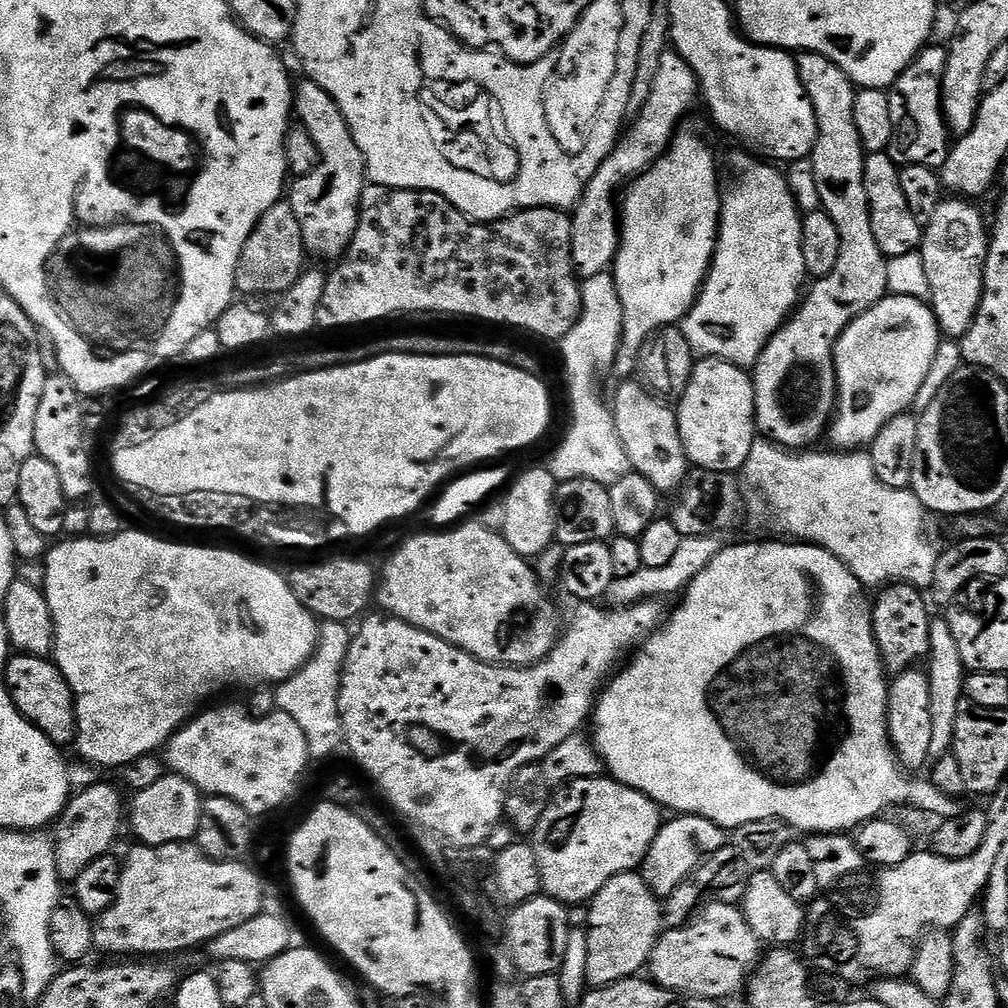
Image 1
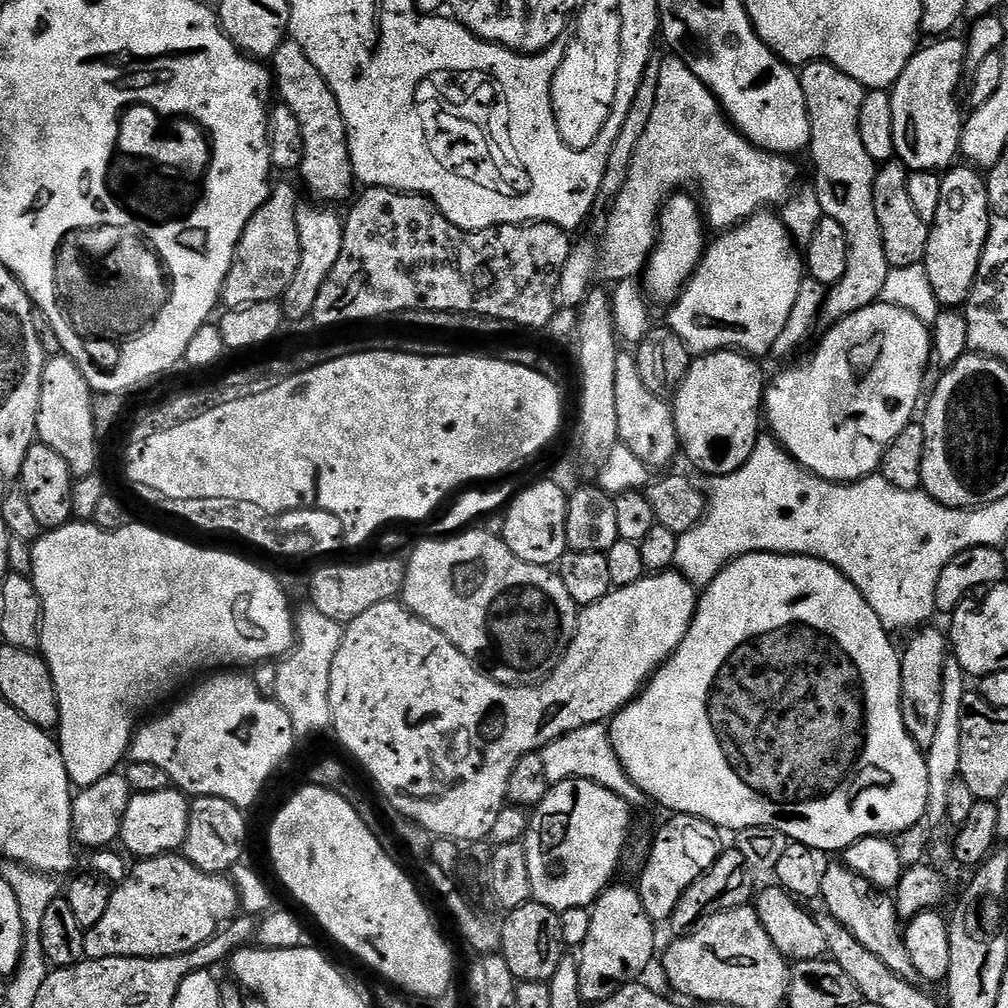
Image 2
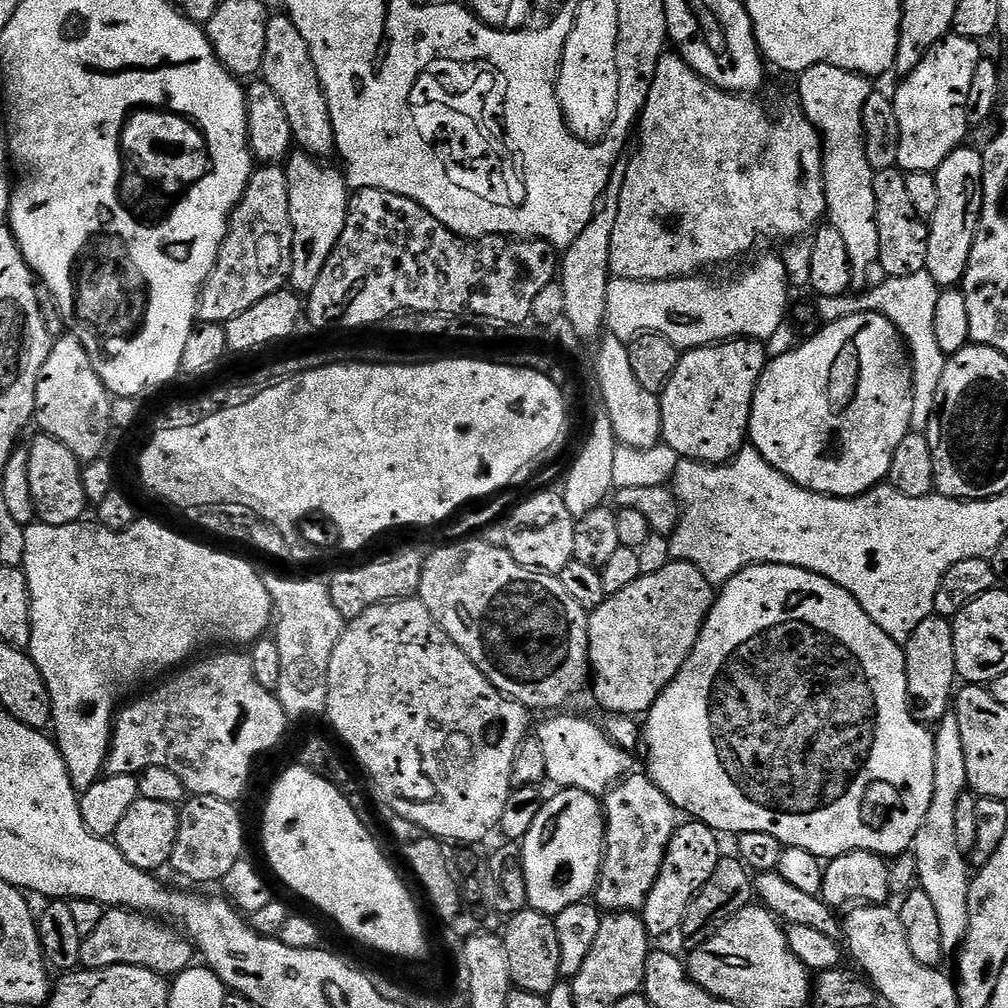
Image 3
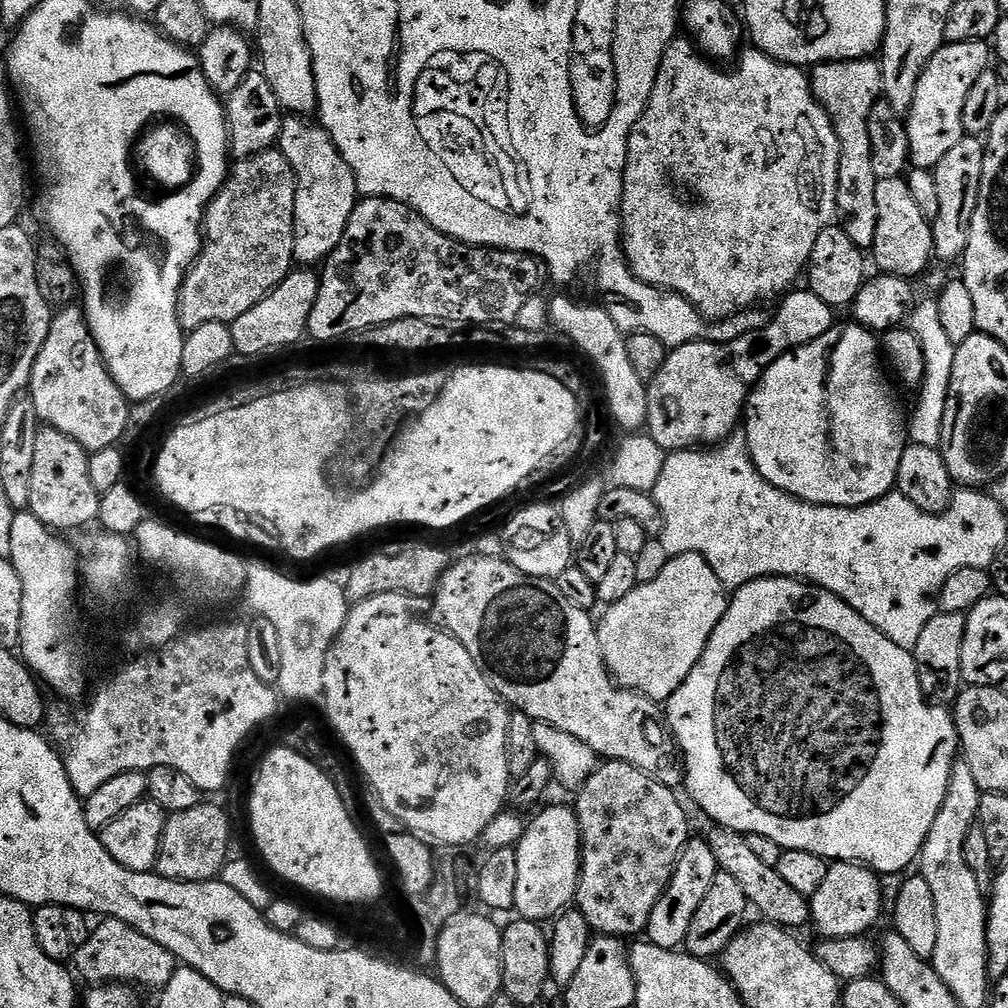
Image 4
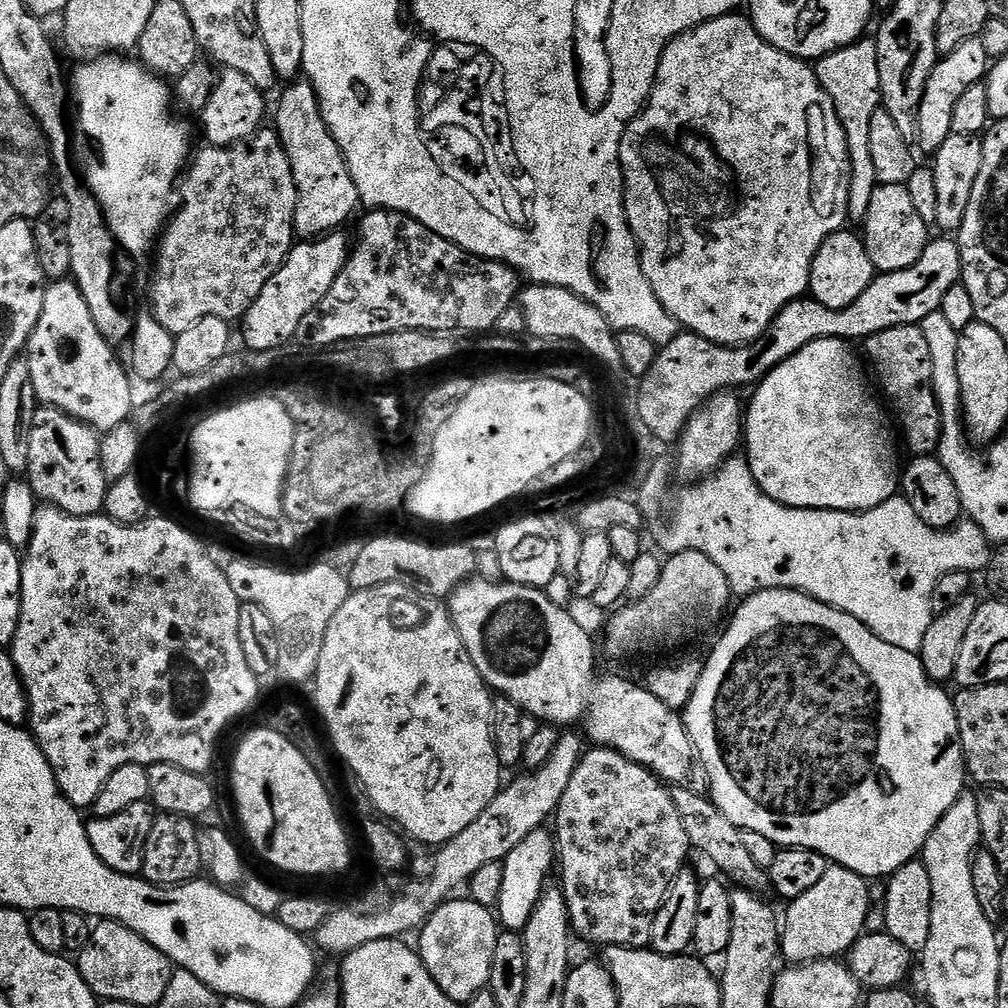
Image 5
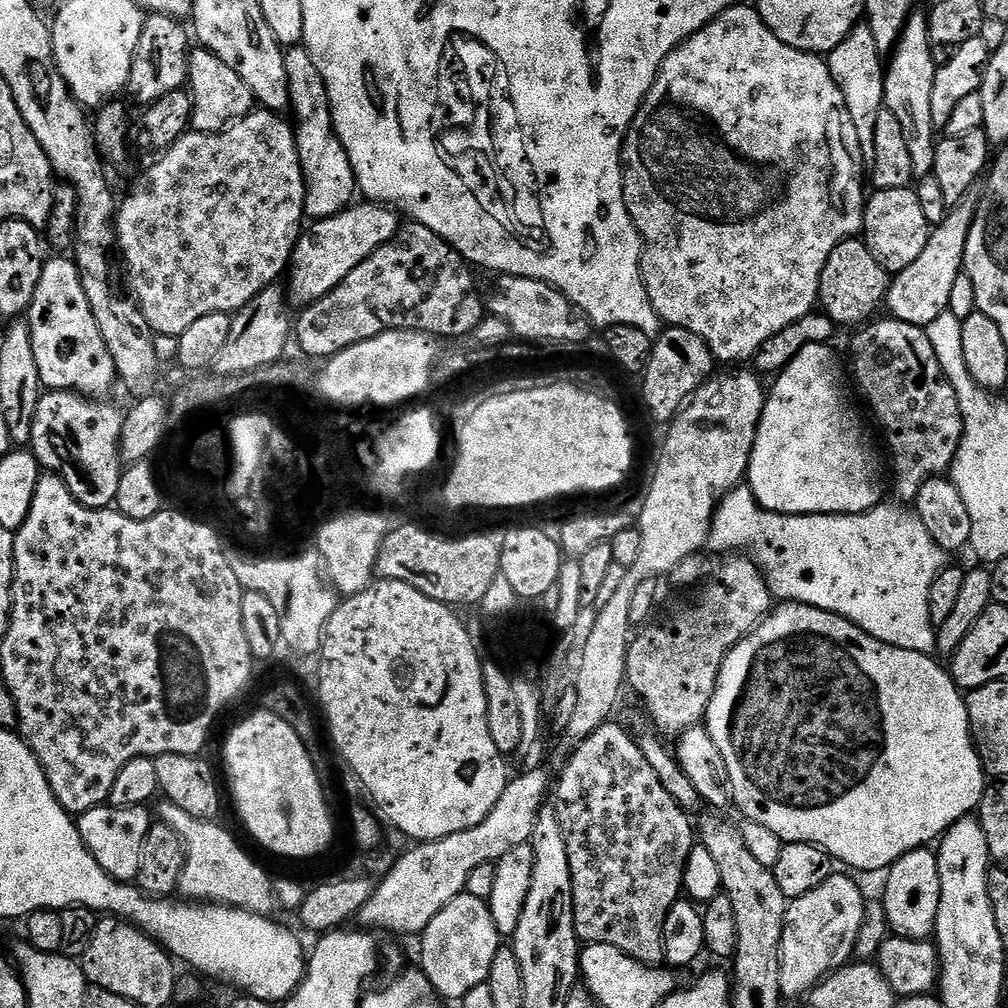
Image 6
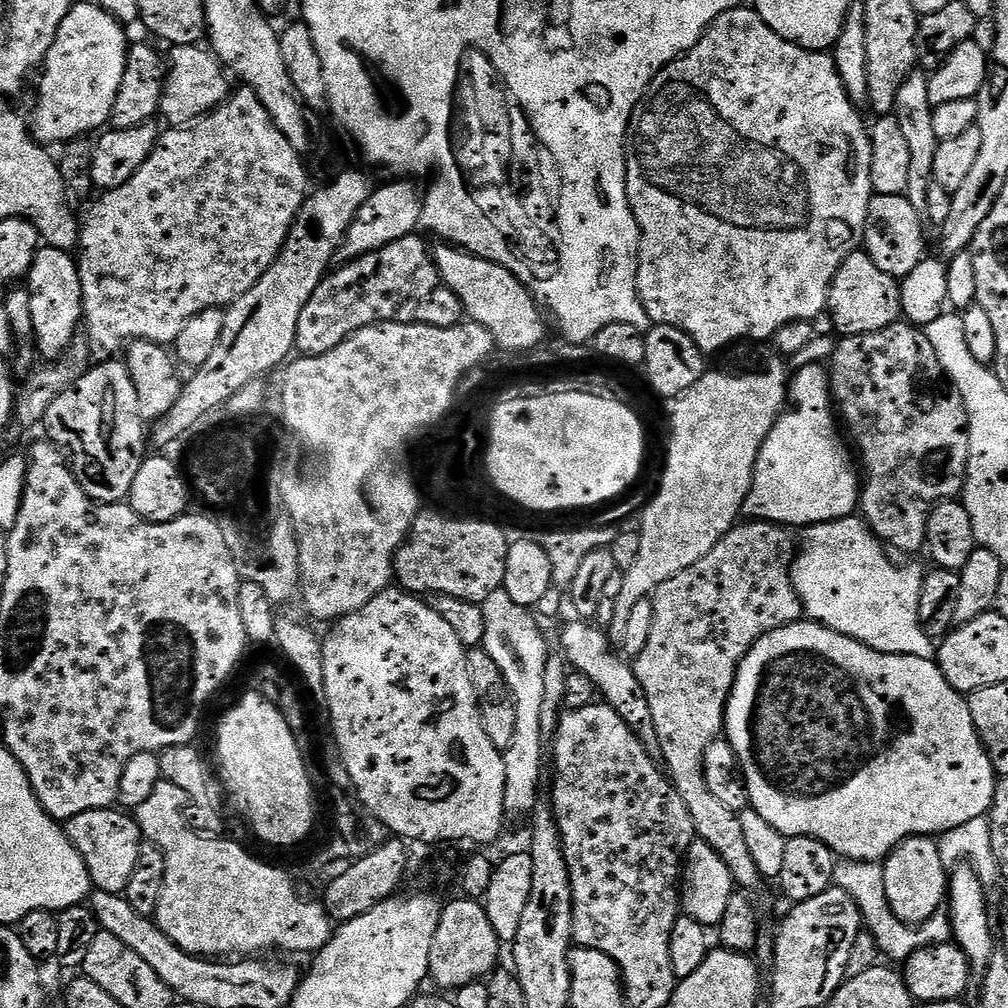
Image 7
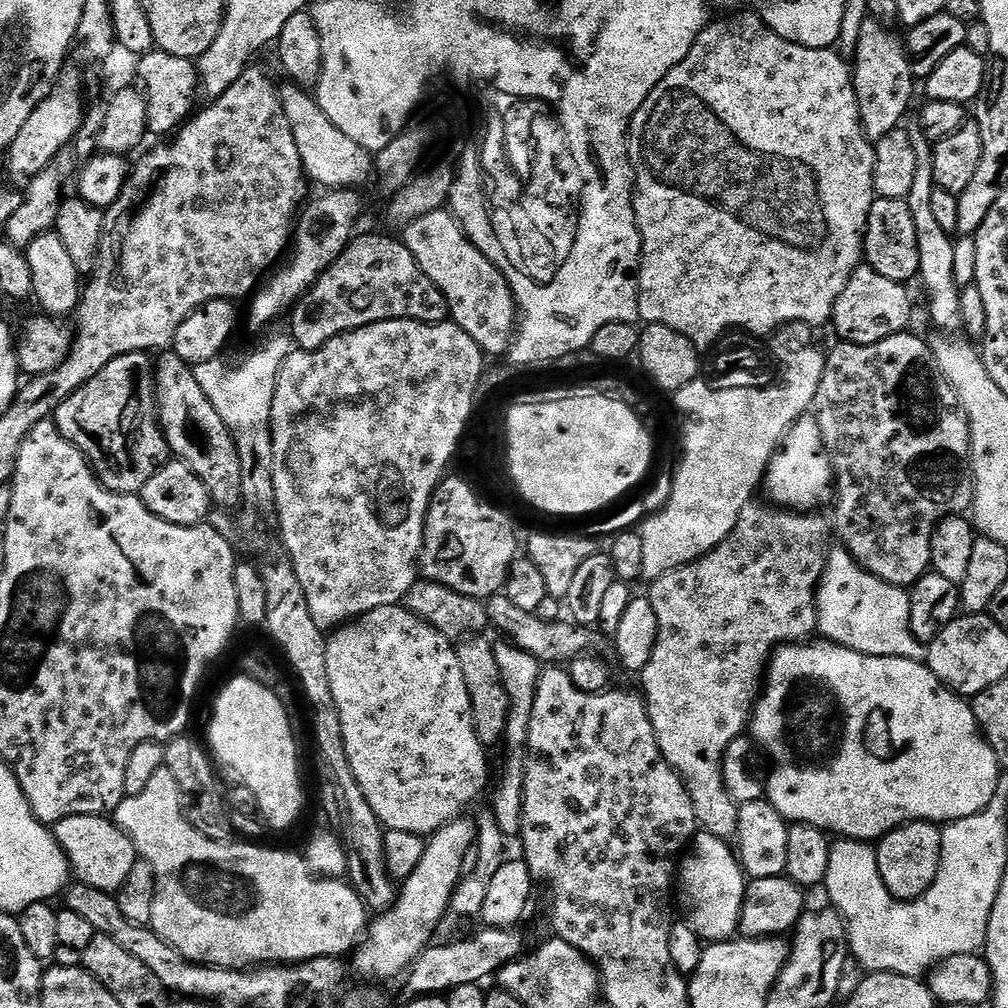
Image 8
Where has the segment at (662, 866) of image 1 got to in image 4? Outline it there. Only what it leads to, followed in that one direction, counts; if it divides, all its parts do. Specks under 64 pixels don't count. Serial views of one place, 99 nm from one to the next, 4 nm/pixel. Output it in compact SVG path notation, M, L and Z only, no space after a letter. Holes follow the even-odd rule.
M689 839L688 845L680 852L676 869L670 878L670 886L662 894L658 906L654 906L654 914L650 914L647 943L675 949L684 945L686 934L690 934L690 922L694 922L694 914L698 914L698 906L702 906L702 898L706 898L710 891L717 871L714 852L710 850L707 839Z

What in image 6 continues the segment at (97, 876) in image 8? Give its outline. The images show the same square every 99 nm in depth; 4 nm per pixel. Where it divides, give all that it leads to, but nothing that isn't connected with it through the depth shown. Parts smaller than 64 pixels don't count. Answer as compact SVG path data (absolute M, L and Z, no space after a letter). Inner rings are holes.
M139 804L129 808L101 806L79 813L78 827L82 842L106 875L121 882L135 881L142 862L142 846L154 823L154 816L148 811L145 805Z

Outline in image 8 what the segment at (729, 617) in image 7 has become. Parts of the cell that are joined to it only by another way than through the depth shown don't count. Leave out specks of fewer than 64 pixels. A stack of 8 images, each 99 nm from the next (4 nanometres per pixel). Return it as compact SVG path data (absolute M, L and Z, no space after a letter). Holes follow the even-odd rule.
M768 502L763 503L747 504L742 510L742 514L738 514L738 522L732 533L717 548L711 548L705 556L700 556L696 560L691 560L689 564L683 564L662 574L662 578L651 581L649 588L652 589L647 589L646 592L648 601L654 606L654 614L658 614L658 638L654 646L654 654L650 654L650 662L646 662L644 671L638 676L638 680L644 683L642 695L648 706L648 717L654 726L654 734L658 738L658 746L662 750L666 762L680 775L690 794L697 825L703 831L714 834L714 838L722 838L729 842L735 841L738 834L740 805L726 790L726 782L722 774L722 758L726 754L730 742L734 742L734 738L745 735L746 729L749 727L752 709L756 707L757 699L762 691L762 681L773 652L778 646L798 644L817 635L816 589L820 587L824 564L828 561L830 551L830 543L828 544L830 524L825 517L824 521L822 517L816 516L820 514L813 514L808 510L785 510Z

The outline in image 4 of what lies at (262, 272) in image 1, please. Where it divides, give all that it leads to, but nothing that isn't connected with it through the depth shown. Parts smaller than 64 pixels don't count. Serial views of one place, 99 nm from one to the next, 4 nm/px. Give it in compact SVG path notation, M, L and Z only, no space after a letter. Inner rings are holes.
M279 150L231 165L228 179L204 209L202 251L180 283L176 313L185 333L206 322L231 326L293 271L295 197L296 175Z

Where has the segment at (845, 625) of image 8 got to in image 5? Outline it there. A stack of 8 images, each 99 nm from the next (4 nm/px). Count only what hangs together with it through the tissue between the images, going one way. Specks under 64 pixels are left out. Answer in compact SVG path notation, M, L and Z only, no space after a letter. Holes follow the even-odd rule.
M737 454L731 460L725 460L719 468L710 476L703 477L699 482L693 483L689 492L679 494L675 504L674 512L660 538L660 546L665 555L684 553L686 550L698 550L710 558L710 562L718 565L718 570L726 574L726 582L732 587L733 597L747 598L762 590L774 590L775 588L789 588L795 592L805 592L818 602L834 606L846 614L850 614L858 622L870 629L882 642L890 642L890 646L898 646L907 652L919 653L922 646L922 638L926 638L926 630L930 630L930 622L934 615L932 611L932 598L934 587L940 578L950 572L965 571L969 574L985 571L991 560L990 542L985 538L982 529L976 523L969 520L962 520L951 529L934 529L926 526L914 512L907 499L903 496L895 496L882 502L882 506L874 506L865 512L835 512L834 510L814 510L813 508L791 508L785 504L779 504L769 498L758 486L758 482L752 477L752 471L747 459Z

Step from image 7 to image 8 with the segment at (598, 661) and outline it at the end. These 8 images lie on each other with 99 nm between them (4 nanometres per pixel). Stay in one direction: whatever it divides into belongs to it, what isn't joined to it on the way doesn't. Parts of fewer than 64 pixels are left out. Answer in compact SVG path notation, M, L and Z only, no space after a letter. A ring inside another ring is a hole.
M507 594L488 597L486 607L491 627L496 627L504 635L501 637L507 638L517 648L528 652L541 665L560 666L570 662L575 656L585 655L591 649L588 647L592 644L592 628L581 628L580 625L564 618L554 622L542 622L542 618L538 618L536 613L514 606Z

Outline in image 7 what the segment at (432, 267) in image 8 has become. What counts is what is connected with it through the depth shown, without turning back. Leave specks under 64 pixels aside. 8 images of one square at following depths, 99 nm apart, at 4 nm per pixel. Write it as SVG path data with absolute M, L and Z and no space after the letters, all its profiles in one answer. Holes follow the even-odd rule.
M437 247L434 252L440 277L450 286L450 290L454 290L454 294L458 294L467 319L492 332L497 349L522 352L545 343L545 313L532 291L520 281L511 267L483 260L463 248L440 247L444 248Z

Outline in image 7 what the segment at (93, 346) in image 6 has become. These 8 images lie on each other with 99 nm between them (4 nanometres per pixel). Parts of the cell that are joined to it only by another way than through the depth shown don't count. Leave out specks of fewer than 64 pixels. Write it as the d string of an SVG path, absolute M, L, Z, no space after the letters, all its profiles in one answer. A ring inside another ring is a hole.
M41 247L26 277L26 287L30 294L30 318L34 318L34 334L39 355L44 355L45 361L55 362L67 353L64 351L71 346L76 332L78 336L78 329L84 319L84 295L77 261L69 253L57 248Z

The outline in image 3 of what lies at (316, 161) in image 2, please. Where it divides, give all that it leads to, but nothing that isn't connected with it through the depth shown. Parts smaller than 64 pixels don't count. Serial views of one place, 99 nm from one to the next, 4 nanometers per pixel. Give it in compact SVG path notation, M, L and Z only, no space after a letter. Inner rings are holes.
M287 14L269 15L266 26L266 54L260 67L262 79L282 102L286 109L286 118L290 118L290 130L293 141L300 144L305 153L317 158L328 158L336 152L336 135L334 122L330 122L330 106L326 102L326 94L322 82L318 78L318 70L310 58L310 46L306 46L306 38L298 31L298 26Z

